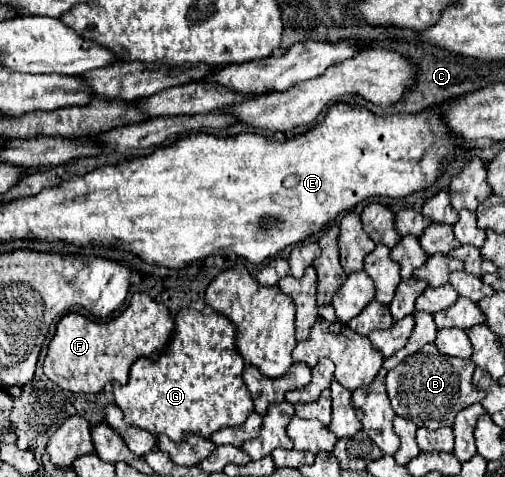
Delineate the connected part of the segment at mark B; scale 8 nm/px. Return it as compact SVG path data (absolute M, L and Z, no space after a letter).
M429 343L421 351L405 357L387 373L387 395L391 399L391 407L399 417L413 421L417 427L439 429L453 425L453 419L461 409L481 401L481 391L477 391L471 381L473 371L475 363L471 359L443 355L437 351L435 343Z

